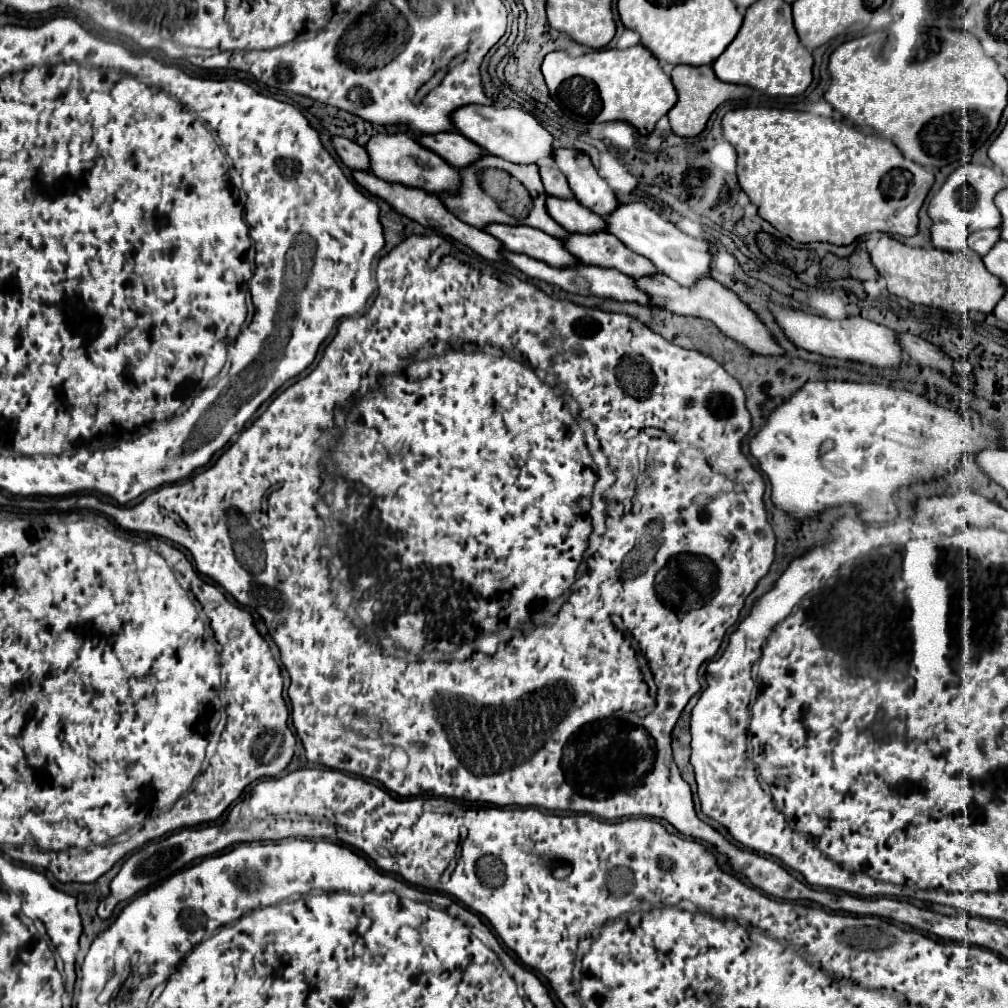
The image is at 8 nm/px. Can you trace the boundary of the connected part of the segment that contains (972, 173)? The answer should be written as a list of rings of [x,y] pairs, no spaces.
[[[962,164],[956,168],[942,188],[934,194],[934,198],[928,204],[928,216],[934,222],[958,222],[968,226],[972,232],[984,230],[984,228],[998,228],[1002,222],[1000,210],[994,206],[994,196],[1006,186],[1004,174],[990,166],[980,164]]]

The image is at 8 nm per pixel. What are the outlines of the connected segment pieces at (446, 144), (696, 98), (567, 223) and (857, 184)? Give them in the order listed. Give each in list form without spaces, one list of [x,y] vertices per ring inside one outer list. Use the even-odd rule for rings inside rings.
[[[440,132],[434,136],[432,134],[420,136],[420,142],[422,146],[440,154],[444,160],[448,160],[448,164],[452,164],[458,170],[478,162],[486,154],[478,144],[474,144],[472,140],[464,138],[458,132]]]
[[[680,64],[672,70],[672,82],[674,82],[674,88],[678,92],[678,102],[668,112],[668,118],[670,118],[670,126],[672,126],[674,134],[684,136],[684,138],[698,136],[706,128],[706,122],[708,122],[710,114],[722,102],[726,102],[726,100],[744,100],[752,94],[752,88],[748,88],[748,86],[726,84],[726,82],[718,80],[712,66],[686,66],[686,64]]]
[[[550,196],[548,214],[560,226],[564,226],[568,232],[574,232],[574,234],[596,234],[596,232],[604,232],[608,228],[606,220],[602,216],[580,206],[580,202],[576,202],[576,198],[560,200],[560,198]]]
[[[762,106],[760,108],[738,108],[738,110],[734,108],[734,110],[726,112],[726,116],[722,118],[722,128],[724,128],[724,138],[738,152],[738,182],[740,182],[740,188],[748,194],[750,202],[758,208],[758,216],[764,218],[766,222],[770,222],[782,234],[790,236],[792,240],[804,242],[804,244],[806,242],[830,242],[830,244],[836,244],[836,246],[848,246],[858,236],[864,236],[864,234],[870,234],[870,232],[888,232],[888,234],[898,234],[898,236],[916,236],[916,232],[918,232],[918,210],[924,204],[924,198],[926,198],[928,190],[934,184],[934,174],[930,170],[922,168],[920,164],[906,160],[900,154],[900,150],[892,142],[888,142],[886,138],[872,136],[872,134],[862,134],[856,128],[844,124],[842,120],[822,118],[822,116],[814,116],[814,114],[808,114],[808,112],[798,112],[798,116],[792,118],[792,110],[776,110],[776,108],[762,108]],[[758,132],[794,132],[794,134],[758,134]],[[896,160],[900,160],[902,166],[904,166],[904,160],[906,160],[906,170],[896,168]],[[894,168],[896,168],[896,172],[904,174],[904,178],[906,178],[906,192],[914,192],[914,196],[908,196],[908,202],[906,202],[906,192],[902,192],[902,196],[898,196],[898,198],[890,198],[892,196],[892,182],[894,182],[894,178],[900,176],[900,174],[894,176]]]

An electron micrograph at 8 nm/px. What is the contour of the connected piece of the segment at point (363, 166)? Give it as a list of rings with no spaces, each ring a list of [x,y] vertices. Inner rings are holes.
[[[332,138],[334,148],[338,152],[338,156],[342,158],[342,162],[352,168],[352,170],[364,170],[370,172],[370,156],[364,148],[360,148],[356,142],[348,140],[348,138]]]

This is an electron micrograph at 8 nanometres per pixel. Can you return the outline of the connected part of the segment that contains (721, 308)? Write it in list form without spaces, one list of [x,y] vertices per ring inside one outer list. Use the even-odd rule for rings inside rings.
[[[656,274],[652,278],[640,278],[636,282],[640,282],[640,286],[644,286],[644,290],[652,290],[652,294],[656,294],[656,298],[658,296],[668,298],[670,312],[712,320],[724,336],[732,338],[734,342],[742,344],[744,348],[748,348],[756,354],[762,354],[762,356],[784,356],[786,354],[786,350],[776,342],[776,338],[770,334],[768,326],[756,316],[756,312],[752,312],[748,308],[748,304],[744,304],[738,298],[738,294],[734,294],[730,288],[726,288],[724,284],[720,284],[712,278],[704,278],[704,282],[698,282],[694,288],[684,288],[676,280],[672,280],[664,274]]]

